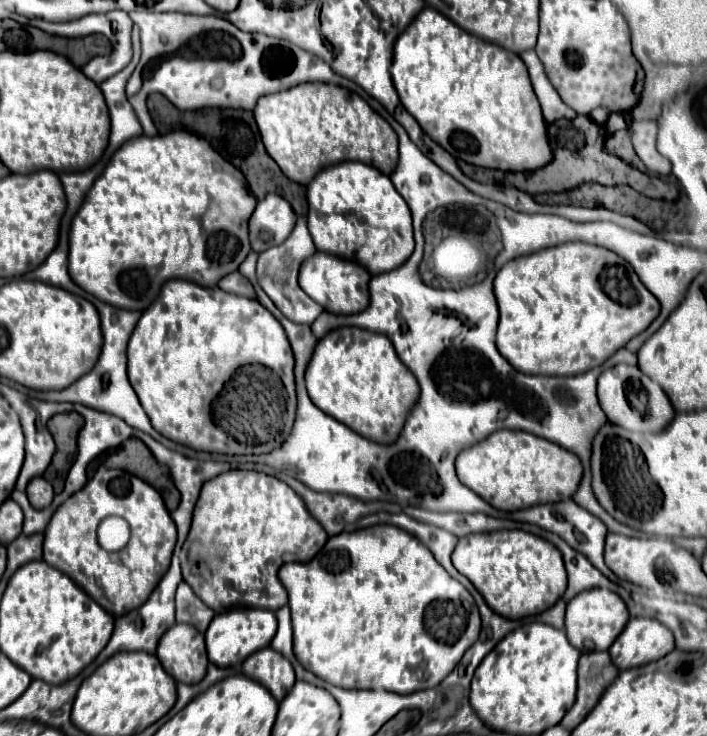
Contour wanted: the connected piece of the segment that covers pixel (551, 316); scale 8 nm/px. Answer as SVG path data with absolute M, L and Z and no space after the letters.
M580 241L512 259L498 271L494 291L500 305L496 347L516 371L526 375L580 375L600 367L632 337L646 331L660 313L658 299L640 283L628 261Z

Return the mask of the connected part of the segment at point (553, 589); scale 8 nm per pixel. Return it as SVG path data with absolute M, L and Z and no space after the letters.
M494 531L462 537L452 553L452 563L482 593L494 613L524 619L550 609L566 591L562 553L548 541L526 531Z

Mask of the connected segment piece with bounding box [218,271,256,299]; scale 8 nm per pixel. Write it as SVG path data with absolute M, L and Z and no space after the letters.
M238 271L236 273L230 273L228 277L224 277L218 287L226 293L234 293L234 295L242 295L242 297L248 297L248 299L256 299L256 291L254 287L250 285L250 281L246 277L242 277Z

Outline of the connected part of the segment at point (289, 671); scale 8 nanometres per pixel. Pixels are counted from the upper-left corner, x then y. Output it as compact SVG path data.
M272 647L252 653L242 663L242 673L260 685L266 685L276 701L282 701L282 697L286 697L294 685L294 669L290 661Z

